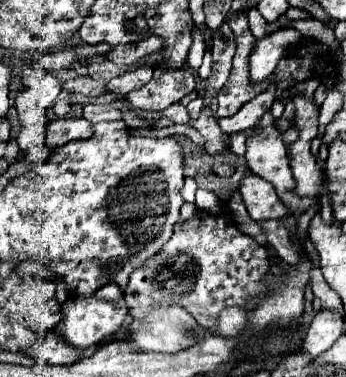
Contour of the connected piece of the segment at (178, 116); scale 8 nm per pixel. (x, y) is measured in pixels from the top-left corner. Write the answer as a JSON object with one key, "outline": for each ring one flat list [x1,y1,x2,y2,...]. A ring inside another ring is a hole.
{"outline":[[174,103,174,105,170,105,168,109,164,109,160,117,168,117,168,119,172,119,174,123,188,123,188,119,190,119,186,107,182,107,180,103]]}

